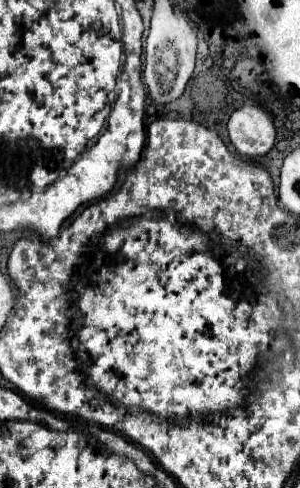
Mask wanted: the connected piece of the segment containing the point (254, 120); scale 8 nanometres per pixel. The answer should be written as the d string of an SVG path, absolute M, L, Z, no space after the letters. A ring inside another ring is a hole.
M240 107L230 115L228 135L240 155L262 157L274 147L276 129L264 109Z

